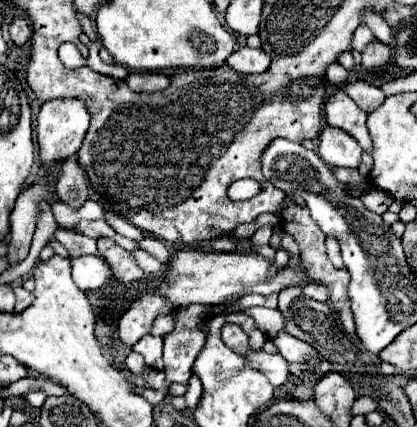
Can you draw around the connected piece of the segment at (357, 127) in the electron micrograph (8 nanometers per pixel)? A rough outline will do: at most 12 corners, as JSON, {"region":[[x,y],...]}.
{"region":[[345,92],[327,98],[327,124],[373,150],[367,114]]}

